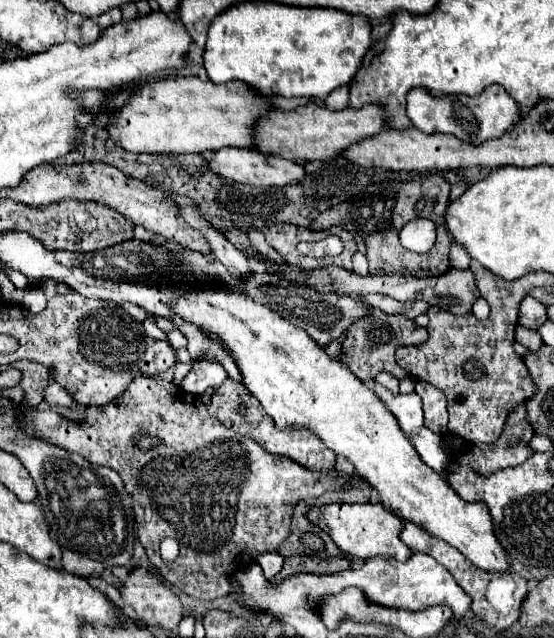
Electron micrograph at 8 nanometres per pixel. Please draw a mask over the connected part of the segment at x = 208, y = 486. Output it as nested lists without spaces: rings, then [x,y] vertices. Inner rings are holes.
[[[136,377],[128,389],[108,405],[88,407],[86,421],[80,425],[62,419],[54,411],[38,409],[26,411],[18,423],[24,425],[22,431],[30,437],[48,441],[50,445],[58,445],[70,453],[78,453],[94,465],[114,469],[122,477],[126,493],[132,497],[136,533],[150,563],[166,577],[166,581],[182,589],[186,595],[202,601],[226,597],[230,593],[230,577],[234,573],[256,561],[258,555],[278,551],[282,541],[290,535],[292,511],[298,501],[320,497],[326,491],[346,489],[348,475],[338,471],[312,473],[286,457],[276,457],[258,449],[256,441],[246,439],[228,427],[220,427],[220,421],[208,413],[200,397],[190,397],[178,385],[160,377]],[[140,429],[150,435],[158,435],[162,445],[142,453],[132,441]],[[164,537],[174,537],[180,543],[180,555],[172,565],[166,565],[158,553]]]

